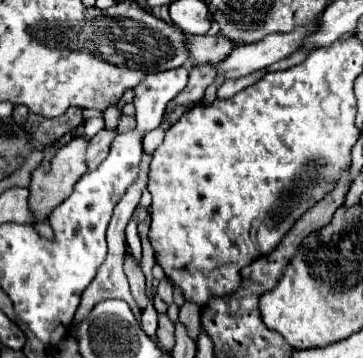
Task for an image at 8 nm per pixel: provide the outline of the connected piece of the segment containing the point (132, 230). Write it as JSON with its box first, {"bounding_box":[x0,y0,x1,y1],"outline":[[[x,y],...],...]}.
{"bounding_box":[126,217,142,261],"outline":[[[132,217],[128,227],[126,227],[126,241],[128,241],[128,247],[130,247],[130,253],[136,261],[140,261],[140,253],[142,253],[142,247],[140,247],[140,237],[138,237],[138,221]]]}

